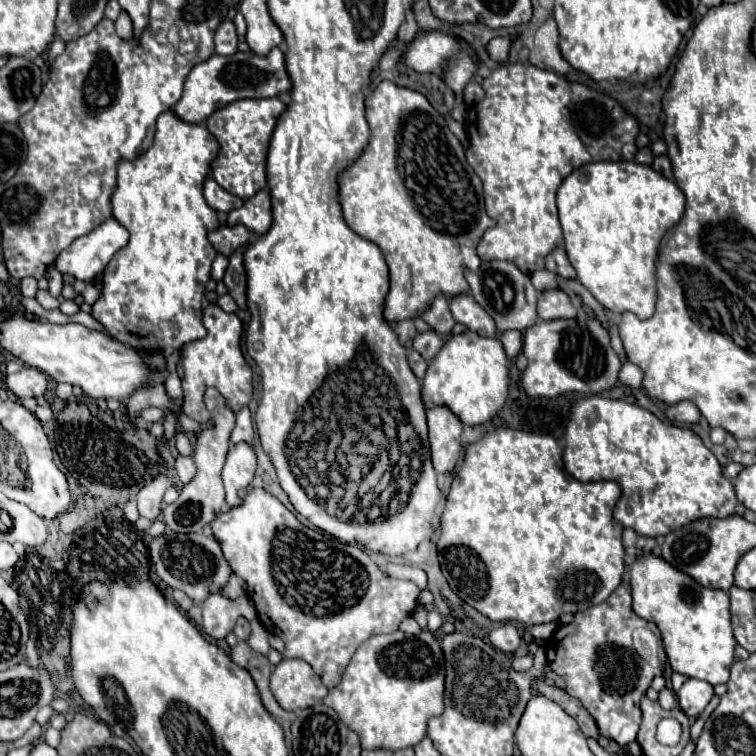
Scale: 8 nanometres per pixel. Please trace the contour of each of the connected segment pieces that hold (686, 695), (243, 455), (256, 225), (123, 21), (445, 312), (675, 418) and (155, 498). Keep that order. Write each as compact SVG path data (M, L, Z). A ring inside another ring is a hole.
M689 678L681 686L681 690L677 692L677 698L679 698L681 710L689 718L697 718L705 710L705 706L709 704L709 700L713 698L713 686L705 680Z
M241 442L229 448L227 462L223 468L223 484L229 508L237 508L239 504L243 504L243 494L255 476L255 464L257 456L249 444Z
M267 190L257 192L253 198L245 200L241 208L231 210L227 214L227 226L243 224L253 234L265 234L271 226L271 196Z
M121 12L121 16L117 18L115 22L115 32L119 38L123 40L131 40L133 38L133 24L131 24L131 18L127 12Z
M441 294L433 300L431 308L427 312L423 312L423 320L439 334L445 334L445 336L451 336L451 330L455 326L455 320L449 312L449 300Z
M679 402L667 408L667 418L675 424L697 424L701 418L701 412L697 410L697 406L693 402Z
M157 476L151 484L147 484L139 494L137 494L137 508L139 514L145 516L147 520L157 520L161 516L163 508L163 492L171 486L167 476Z

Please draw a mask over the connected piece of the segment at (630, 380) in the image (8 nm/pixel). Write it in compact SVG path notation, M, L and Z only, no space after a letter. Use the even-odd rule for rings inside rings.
M625 360L621 364L621 370L619 370L619 382L625 386L631 386L631 388L641 388L641 380L643 380L641 368L635 366L633 362Z

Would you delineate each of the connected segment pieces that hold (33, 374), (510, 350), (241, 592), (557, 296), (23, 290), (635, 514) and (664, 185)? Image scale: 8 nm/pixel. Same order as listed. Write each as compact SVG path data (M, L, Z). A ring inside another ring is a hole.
M23 368L21 372L15 374L7 374L7 386L21 398L41 398L47 394L49 386L47 386L47 376L43 372L39 372L37 368Z
M503 332L501 334L501 342L503 342L503 348L507 352L509 358L515 358L521 350L521 334L519 332Z
M233 574L231 580L229 580L229 584L225 586L223 594L227 598L241 598L241 596L245 596L245 584L243 584L243 580L239 580L239 576Z
M545 290L539 296L537 312L541 320L559 320L563 316L577 316L577 310L571 304L569 296L561 290Z
M23 278L19 282L19 290L22 296L34 298L38 291L37 280L34 278Z
M591 396L591 398L581 398L579 402L575 402L575 406L571 408L571 418L567 422L567 430L565 430L565 454L563 454L563 462L565 462L565 468L567 472L581 480L581 482L597 482L597 480L613 480L617 484L621 484L623 488L623 498L619 500L617 508L615 508L615 520L619 524L623 524L625 528L631 528L635 530L637 534L641 536L665 536L669 534L671 530L675 528L681 528L689 522L695 522L695 520L703 520L703 518L727 518L727 516L735 516L735 514L741 514L739 512L739 500L735 498L735 488L731 484L731 480L727 480L723 476L723 468L721 464L717 462L717 458L713 456L713 452L709 448L705 448L705 444L701 442L701 438L691 430L691 428L677 428L677 426L669 426L669 424L663 424L657 416L653 416L649 410L645 408L639 408L635 404L627 404L623 400L611 400L611 398L601 398L601 396Z
M593 162L593 164L585 164L577 170L573 170L561 184L561 188L557 190L557 208L559 208L559 222L563 228L563 236L565 236L565 250L569 256L571 266L577 272L577 280L595 296L597 302L601 302L601 306L605 306L609 312L613 314L623 314L623 312L633 312L635 316L639 316L641 320L647 320L653 316L655 312L655 300L657 300L657 276L655 276L655 260L657 260L657 250L659 250L659 242L663 238L663 234L675 226L679 222L679 218L683 216L685 210L685 196L683 192L677 188L675 182L667 180L665 176L661 176L659 172L655 172L651 166L645 164L637 164L637 162Z

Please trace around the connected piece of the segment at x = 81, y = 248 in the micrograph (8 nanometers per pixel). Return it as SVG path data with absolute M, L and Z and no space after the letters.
M109 218L93 232L77 238L69 248L65 248L53 266L61 274L71 274L77 280L95 280L105 270L115 252L127 244L127 240L129 232L115 218Z

